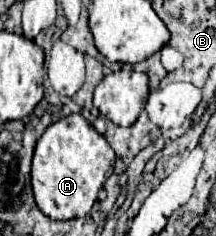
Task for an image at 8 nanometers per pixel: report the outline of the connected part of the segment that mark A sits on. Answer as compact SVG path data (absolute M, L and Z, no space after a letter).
M70 114L46 128L32 160L32 190L38 208L52 220L86 216L114 170L114 150L82 114Z

